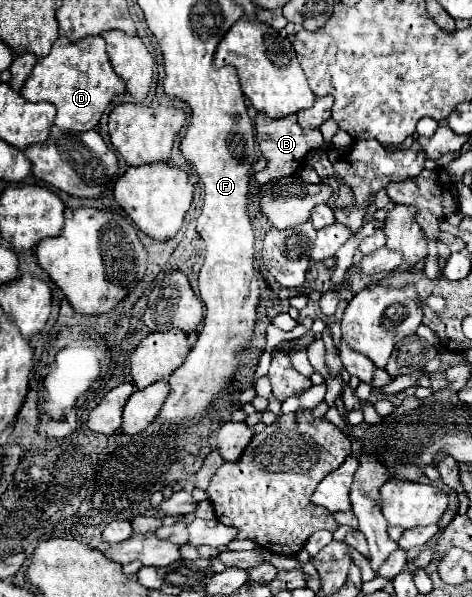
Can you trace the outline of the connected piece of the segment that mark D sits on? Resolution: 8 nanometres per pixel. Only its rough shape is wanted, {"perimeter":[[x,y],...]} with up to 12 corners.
{"perimeter":[[59,34],[21,88],[85,132],[123,90],[101,36]]}

